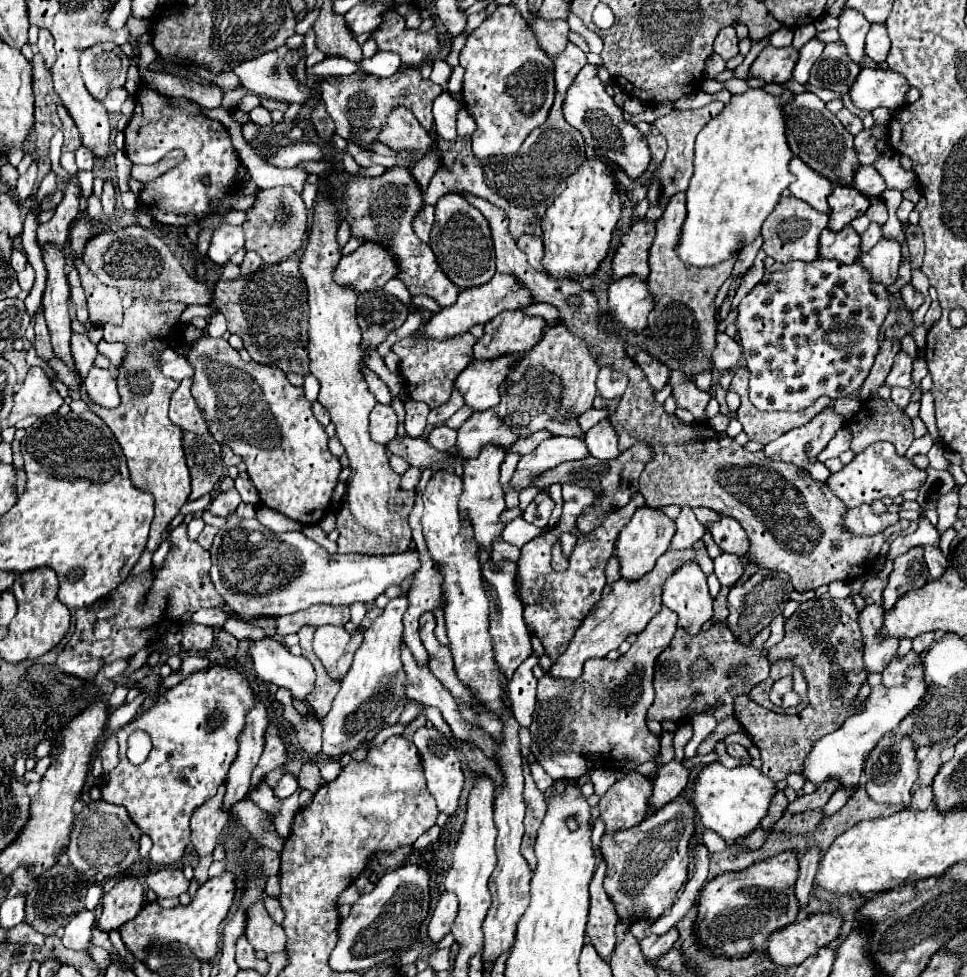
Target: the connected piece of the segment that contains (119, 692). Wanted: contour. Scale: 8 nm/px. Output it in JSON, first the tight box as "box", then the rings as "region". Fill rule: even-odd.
{"box":[107,687,129,707],"region":[[[115,687],[115,691],[109,695],[109,699],[107,699],[107,703],[109,703],[109,707],[119,707],[119,705],[123,705],[125,703],[125,697],[127,697],[127,693],[129,693],[129,689],[125,689],[125,687]]]}

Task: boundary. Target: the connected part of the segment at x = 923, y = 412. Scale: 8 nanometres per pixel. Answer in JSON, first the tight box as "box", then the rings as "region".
{"box":[919,387,941,443],"region":[[[920,387],[920,391],[921,405],[919,417],[923,419],[923,423],[925,423],[927,431],[929,431],[929,435],[933,437],[933,441],[935,441],[935,443],[939,443],[939,441],[941,441],[941,437],[939,437],[939,431],[937,431],[937,425],[935,425],[935,407],[932,390],[923,391],[923,389]]]}

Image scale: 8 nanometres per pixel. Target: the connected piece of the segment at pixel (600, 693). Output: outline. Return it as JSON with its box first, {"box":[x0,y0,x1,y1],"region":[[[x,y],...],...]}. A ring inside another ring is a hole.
{"box":[529,607,677,771],"region":[[[661,607],[645,631],[637,635],[631,649],[617,661],[587,661],[579,679],[551,679],[551,675],[545,673],[537,681],[537,705],[529,727],[533,741],[541,745],[541,753],[599,753],[605,759],[627,761],[625,771],[635,769],[643,761],[651,761],[653,755],[659,753],[659,737],[645,725],[647,709],[655,699],[653,669],[661,651],[671,643],[675,629],[677,615]]]}

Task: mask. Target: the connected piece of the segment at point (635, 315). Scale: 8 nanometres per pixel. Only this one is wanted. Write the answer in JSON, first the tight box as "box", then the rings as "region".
{"box":[609,279,653,331],"region":[[[617,279],[609,287],[609,319],[621,323],[629,331],[643,331],[647,327],[649,311],[653,309],[653,297],[649,295],[643,279]]]}

